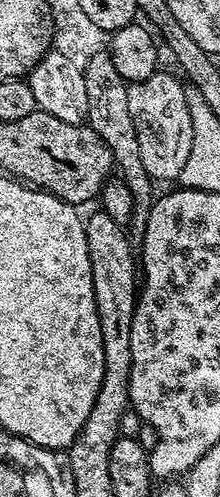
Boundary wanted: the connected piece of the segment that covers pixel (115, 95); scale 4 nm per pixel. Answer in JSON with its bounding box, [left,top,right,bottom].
[83,50,156,254]

